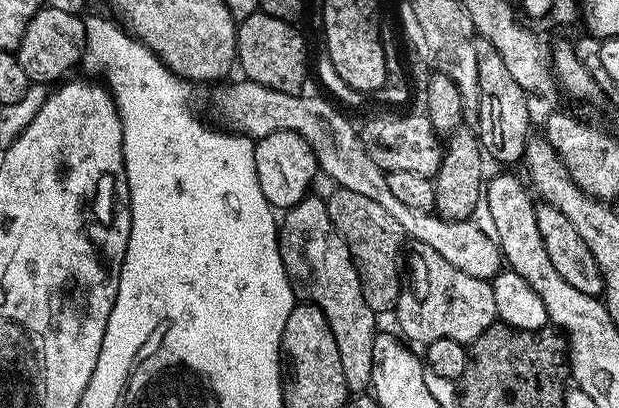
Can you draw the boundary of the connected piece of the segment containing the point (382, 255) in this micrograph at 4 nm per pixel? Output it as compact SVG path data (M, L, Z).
M338 188L332 191L325 198L329 220L333 220L337 232L349 248L361 280L365 304L369 304L369 308L379 316L383 316L386 310L387 313L394 311L405 285L405 235L401 224L397 224L395 217L370 196Z

